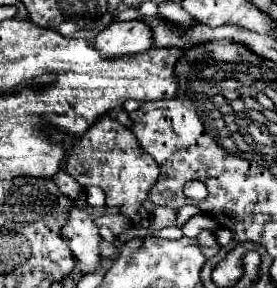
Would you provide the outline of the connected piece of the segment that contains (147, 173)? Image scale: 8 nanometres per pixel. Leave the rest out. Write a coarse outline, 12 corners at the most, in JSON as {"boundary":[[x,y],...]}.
{"boundary":[[113,117],[75,143],[65,171],[141,225],[159,165]]}

